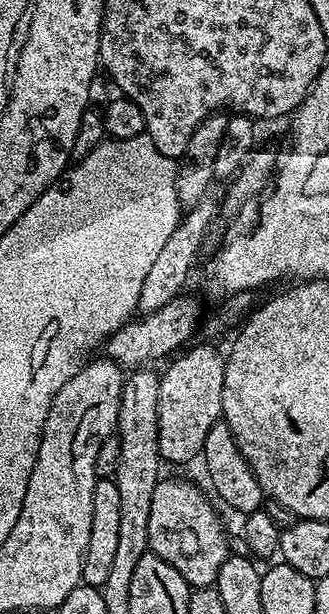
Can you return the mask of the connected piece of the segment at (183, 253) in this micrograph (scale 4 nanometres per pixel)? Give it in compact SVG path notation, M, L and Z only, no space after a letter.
M222 184L209 186L200 196L200 200L195 206L189 207L185 211L184 217L179 221L176 232L168 236L163 250L154 254L152 269L148 272L148 277L144 280L140 288L140 300L138 310L142 314L152 314L164 308L173 298L179 297L183 293L182 285L190 278L190 269L194 266L194 257L202 248L202 241L206 238L206 233L210 230L210 225L218 218L218 209L223 209L226 200L227 187Z

